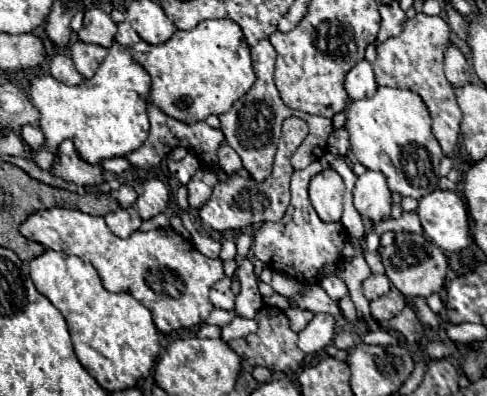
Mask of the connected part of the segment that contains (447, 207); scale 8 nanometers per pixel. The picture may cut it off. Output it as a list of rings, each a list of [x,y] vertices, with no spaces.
[[[433,190],[419,200],[417,214],[425,238],[443,252],[461,252],[469,246],[469,220],[465,202],[449,190]]]

